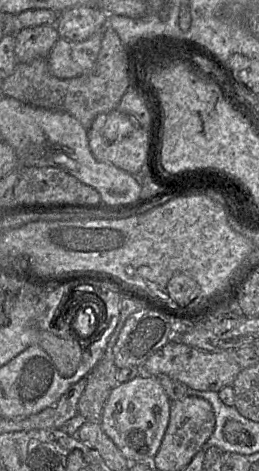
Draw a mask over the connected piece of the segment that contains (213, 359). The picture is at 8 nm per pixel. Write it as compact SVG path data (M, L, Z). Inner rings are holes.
M178 340L168 342L141 366L141 371L144 374L155 377L166 374L189 388L215 392L219 392L225 386L232 385L241 369L236 361L235 350L202 351Z

